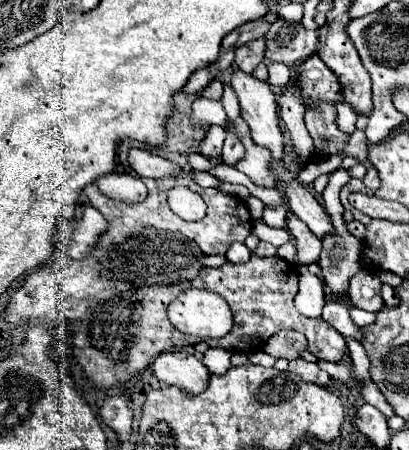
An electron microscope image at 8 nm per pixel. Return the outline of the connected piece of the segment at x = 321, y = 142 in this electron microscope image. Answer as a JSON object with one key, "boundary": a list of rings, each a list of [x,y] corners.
{"boundary":[[[318,104],[316,108],[308,108],[304,114],[304,124],[310,136],[314,138],[318,156],[336,154],[348,140],[348,134],[340,132],[334,120],[336,120],[334,104]]]}

